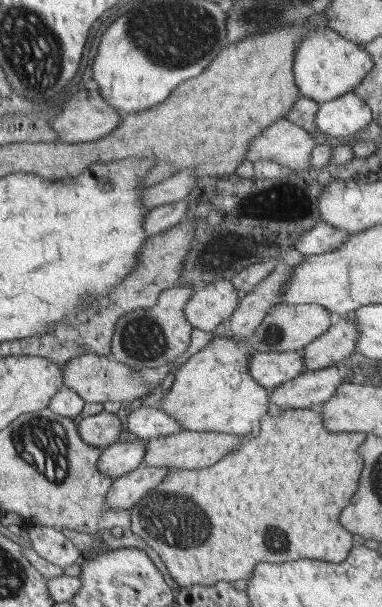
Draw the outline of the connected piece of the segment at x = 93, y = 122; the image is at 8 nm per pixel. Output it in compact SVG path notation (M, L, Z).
M80 91L69 97L69 101L63 105L60 113L57 113L53 120L53 129L57 131L59 141L66 143L83 143L91 141L101 143L106 136L112 135L121 124L124 123L124 116L121 111L113 109L102 93L97 91Z

